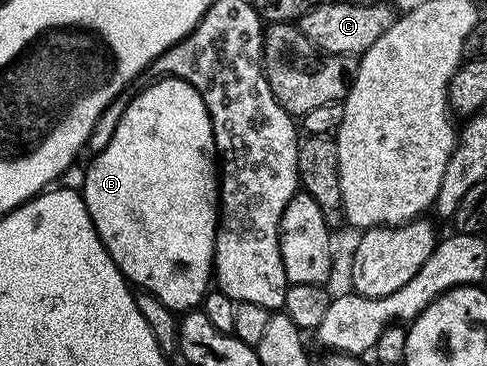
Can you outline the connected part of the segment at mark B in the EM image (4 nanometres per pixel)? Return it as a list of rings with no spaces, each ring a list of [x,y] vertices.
[[[163,76],[156,79],[155,83],[143,89],[133,100],[127,102],[126,110],[101,153],[94,155],[90,160],[91,167],[83,178],[81,193],[83,203],[93,220],[93,224],[99,233],[99,239],[105,244],[109,256],[117,264],[124,278],[132,287],[140,291],[152,294],[161,304],[165,304],[170,310],[186,312],[194,310],[202,303],[204,296],[213,282],[213,267],[215,264],[215,231],[219,224],[219,178],[217,177],[217,151],[215,137],[211,127],[211,117],[202,96],[187,81],[179,78]]]

